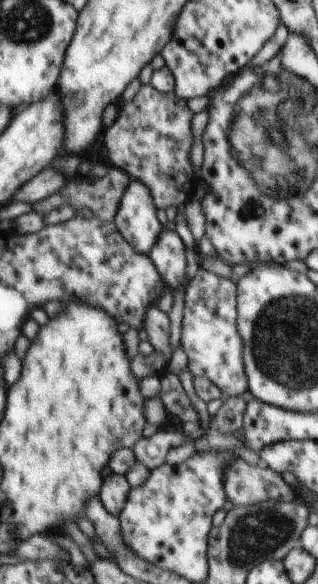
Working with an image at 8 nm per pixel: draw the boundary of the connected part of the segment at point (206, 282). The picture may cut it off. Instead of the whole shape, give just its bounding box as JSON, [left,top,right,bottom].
[181,267,248,396]

